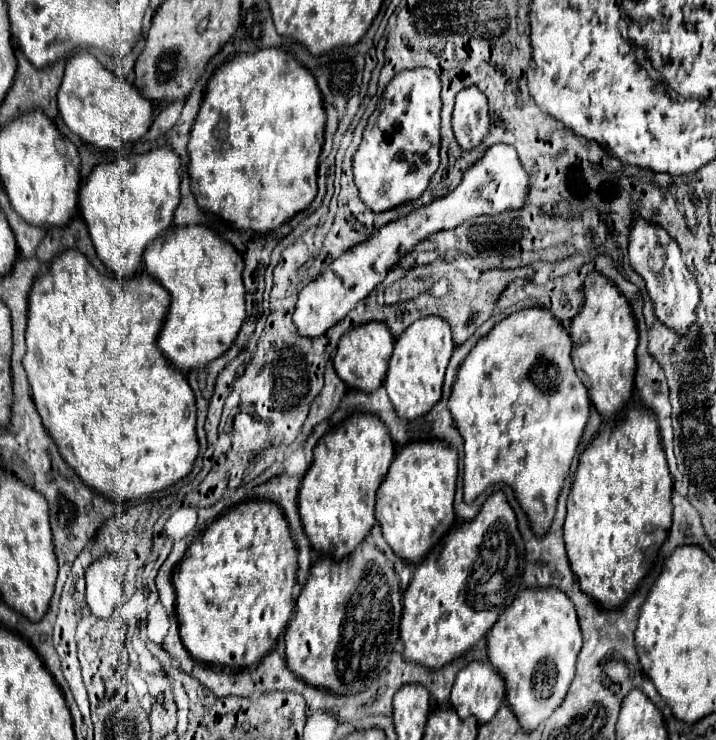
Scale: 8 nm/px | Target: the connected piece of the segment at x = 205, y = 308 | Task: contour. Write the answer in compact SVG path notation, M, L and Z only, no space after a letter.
M192 224L170 230L170 240L154 240L144 250L144 266L172 296L170 314L160 334L160 348L180 370L190 370L222 356L246 318L242 254L208 226Z

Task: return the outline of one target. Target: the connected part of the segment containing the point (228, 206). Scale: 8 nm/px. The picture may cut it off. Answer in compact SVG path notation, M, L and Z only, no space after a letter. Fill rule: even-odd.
M282 48L236 54L212 74L190 132L190 188L200 208L220 216L238 230L256 234L280 228L316 196L318 156L324 144L326 114L312 74Z

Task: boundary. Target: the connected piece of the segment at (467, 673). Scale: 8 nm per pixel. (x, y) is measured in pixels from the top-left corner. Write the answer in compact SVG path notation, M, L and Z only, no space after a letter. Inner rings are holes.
M472 660L458 672L450 694L450 704L462 720L474 714L478 722L484 724L494 718L504 698L506 684L494 666L490 662Z

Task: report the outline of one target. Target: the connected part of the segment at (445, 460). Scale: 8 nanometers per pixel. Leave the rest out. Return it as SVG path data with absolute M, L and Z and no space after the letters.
M438 438L436 440L416 440L412 444L402 446L396 452L396 456L390 464L388 476L382 482L382 486L378 488L376 520L382 526L382 534L388 542L388 546L402 560L408 560L410 564L418 564L430 552L432 544L436 544L436 540L440 540L440 536L444 536L444 532L448 532L448 528L452 528L452 524L456 522L456 516L454 516L456 476L458 476L458 454L444 440L438 440Z

